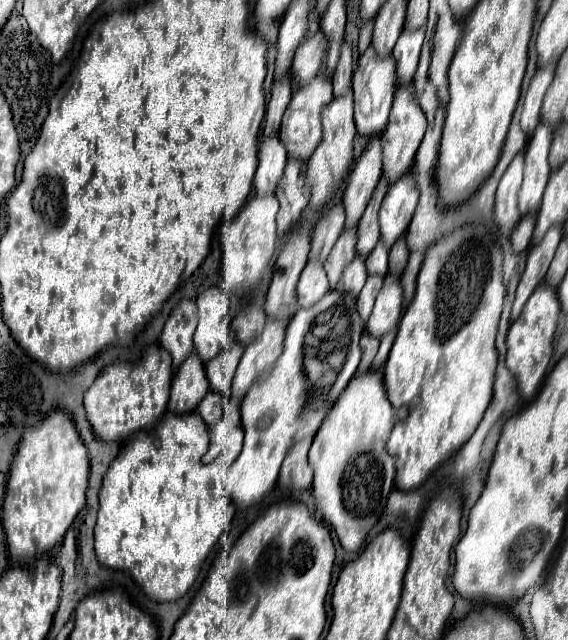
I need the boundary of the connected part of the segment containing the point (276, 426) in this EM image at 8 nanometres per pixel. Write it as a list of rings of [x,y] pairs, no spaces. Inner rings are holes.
[[[331,290],[319,304],[313,308],[301,308],[293,316],[293,320],[287,326],[287,336],[283,344],[283,354],[277,360],[275,368],[257,380],[249,394],[243,400],[241,406],[241,418],[243,418],[243,430],[245,430],[245,444],[239,454],[239,458],[233,462],[229,474],[227,474],[227,490],[231,494],[231,500],[241,506],[249,508],[265,498],[277,482],[281,462],[289,448],[293,446],[293,436],[297,432],[297,418],[307,402],[307,376],[303,370],[303,346],[305,346],[305,334],[311,330],[311,324],[315,318],[325,312],[327,308],[339,304],[343,294],[337,290]]]

